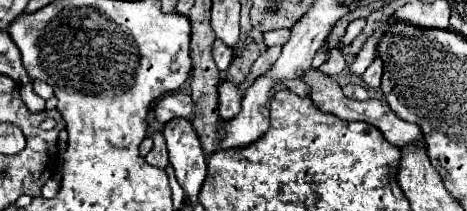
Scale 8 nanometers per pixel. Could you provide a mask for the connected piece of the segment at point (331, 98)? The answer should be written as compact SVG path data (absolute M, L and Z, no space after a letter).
M308 69L308 71L304 71L304 73L300 75L300 79L308 85L308 89L310 89L310 95L308 95L308 97L310 97L310 101L312 101L320 111L332 113L332 115L336 115L336 117L340 117L340 119L344 119L344 121L366 121L366 123L378 127L378 129L382 131L384 139L388 139L388 143L394 145L394 147L400 147L400 149L402 149L402 147L416 145L416 147L426 149L426 139L424 139L420 127L414 125L414 123L406 123L406 121L402 121L400 117L396 117L396 115L392 113L392 109L390 109L384 101L378 101L378 99L366 99L366 101L348 99L348 97L342 93L340 85L338 85L332 77L322 75L318 69Z

